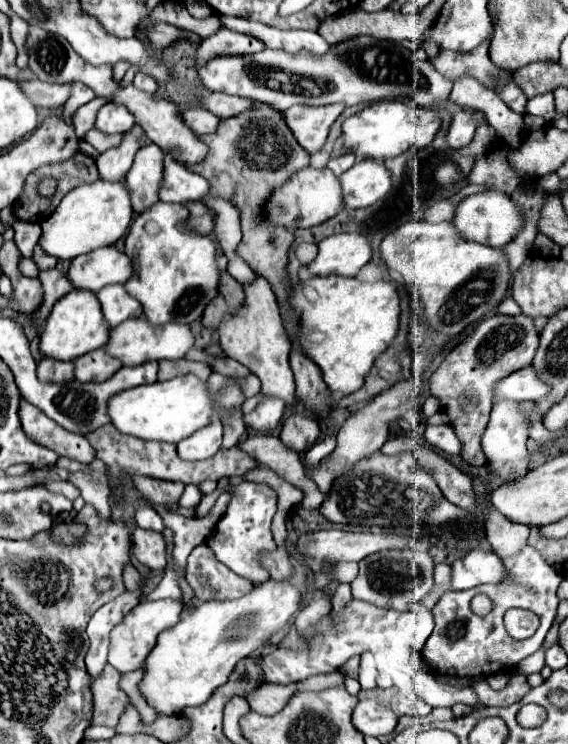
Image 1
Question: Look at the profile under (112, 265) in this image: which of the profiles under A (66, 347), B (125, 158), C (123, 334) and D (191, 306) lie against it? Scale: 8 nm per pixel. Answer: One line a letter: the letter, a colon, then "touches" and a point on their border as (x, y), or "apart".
A: touches (85, 290)
B: apart
C: apart
D: touches (129, 265)

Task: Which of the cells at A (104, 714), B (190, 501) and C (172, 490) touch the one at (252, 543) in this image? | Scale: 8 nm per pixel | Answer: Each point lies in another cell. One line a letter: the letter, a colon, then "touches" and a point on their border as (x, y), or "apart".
A: apart
B: apart
C: apart

